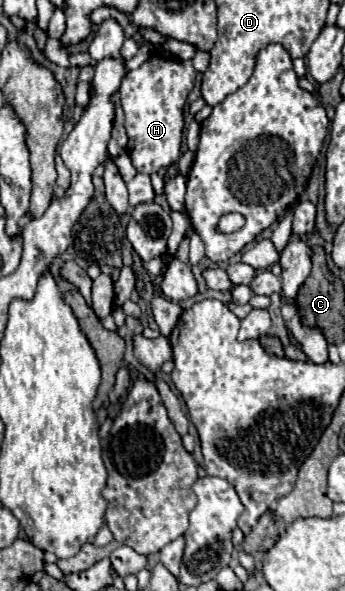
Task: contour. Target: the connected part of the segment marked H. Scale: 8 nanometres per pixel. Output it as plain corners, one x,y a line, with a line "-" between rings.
152,53
146,63
142,63
134,71
128,71
128,75
124,77
120,85
120,99
122,99
122,109
126,115
126,121
124,121
126,135
128,135
126,151
138,173
152,175
152,173
158,173
160,169
170,169
178,161
182,135
184,135
184,105
186,105
188,93
194,87
194,81
196,81
196,69
192,67
192,61
164,57
162,53

